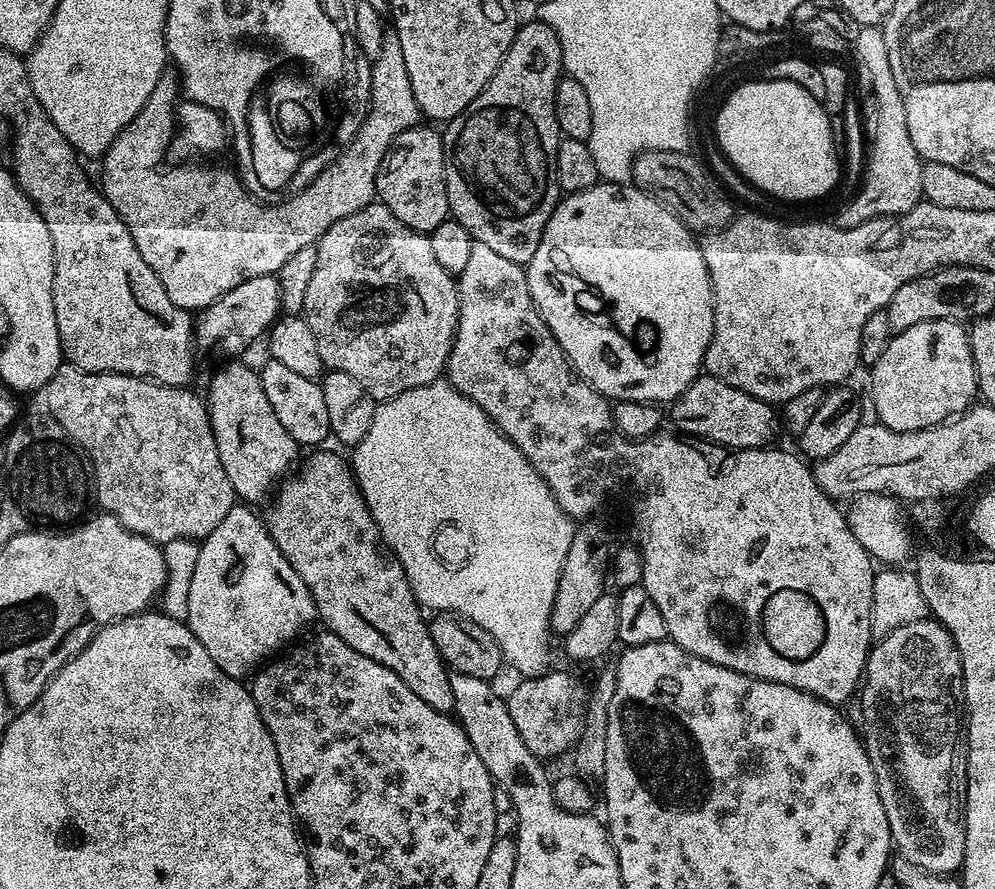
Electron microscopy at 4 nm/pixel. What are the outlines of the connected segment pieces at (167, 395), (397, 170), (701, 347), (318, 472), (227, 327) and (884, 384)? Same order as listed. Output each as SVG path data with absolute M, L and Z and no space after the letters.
M61 363L60 369L50 378L48 387L43 389L42 396L48 399L47 411L66 430L66 434L86 453L92 461L92 475L94 477L94 500L100 504L105 513L117 516L134 534L138 534L147 540L153 540L155 544L166 545L175 539L204 541L212 530L230 514L238 504L238 497L234 486L230 486L230 478L226 478L226 470L222 470L222 462L218 458L216 443L212 437L212 428L208 424L208 410L203 399L200 400L191 392L191 387L181 386L171 388L165 384L157 384L154 380L146 380L142 376L127 376L126 374L114 374L113 372L84 372L81 368L75 368L72 364Z
M424 127L402 130L402 134L394 138L376 175L376 194L379 203L385 204L398 222L415 232L427 234L449 219L450 213L446 194L444 138L439 131Z
M597 182L590 190L565 195L550 214L550 222L546 222L542 242L538 242L538 250L534 250L534 258L530 258L526 271L534 306L546 326L550 326L550 334L554 334L558 346L562 346L566 358L572 363L572 369L609 401L629 400L668 406L688 389L690 382L694 382L697 376L701 375L704 355L714 334L716 305L712 297L710 274L706 270L706 258L702 258L702 250L692 229L687 228L670 209L662 206L641 188L628 184Z
M324 450L313 451L316 453L305 462L304 469L289 475L275 489L274 499L267 505L268 532L309 587L316 603L316 615L321 621L324 619L323 627L327 631L342 638L346 646L354 646L358 654L366 654L366 658L374 658L374 662L394 670L394 674L398 674L422 702L434 706L434 710L451 713L454 694L450 694L450 672L438 654L438 646L434 646L429 621L410 590L410 582L382 538L345 457L343 460L336 452L320 451Z
M275 275L259 276L234 286L222 298L210 306L199 309L194 320L194 344L200 348L224 348L227 344L241 344L248 348L256 339L263 337L281 315L280 287Z
M955 320L918 322L918 326L910 326L910 330L895 333L882 358L878 358L878 362L871 365L870 372L872 372L872 404L876 407L875 419L895 432L922 430L926 426L950 420L971 408L978 396L968 328Z

